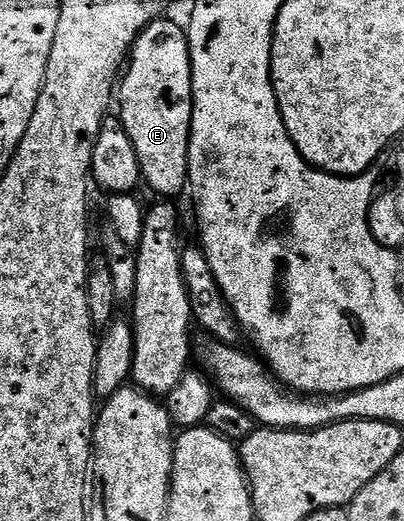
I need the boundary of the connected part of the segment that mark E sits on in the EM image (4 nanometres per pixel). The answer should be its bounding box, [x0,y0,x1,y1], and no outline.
[119,19,193,199]

